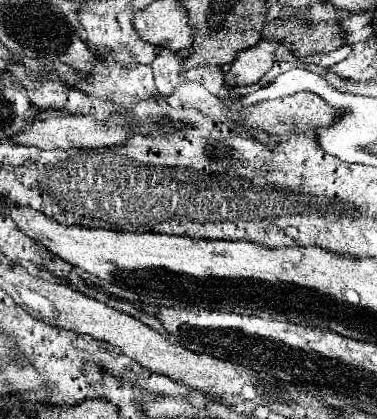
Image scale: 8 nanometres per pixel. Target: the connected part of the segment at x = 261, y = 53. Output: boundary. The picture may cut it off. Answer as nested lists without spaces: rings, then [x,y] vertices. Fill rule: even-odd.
[[[260,41],[250,51],[240,51],[234,63],[226,71],[226,85],[240,87],[240,85],[254,85],[260,77],[272,67],[274,63],[274,43]]]

